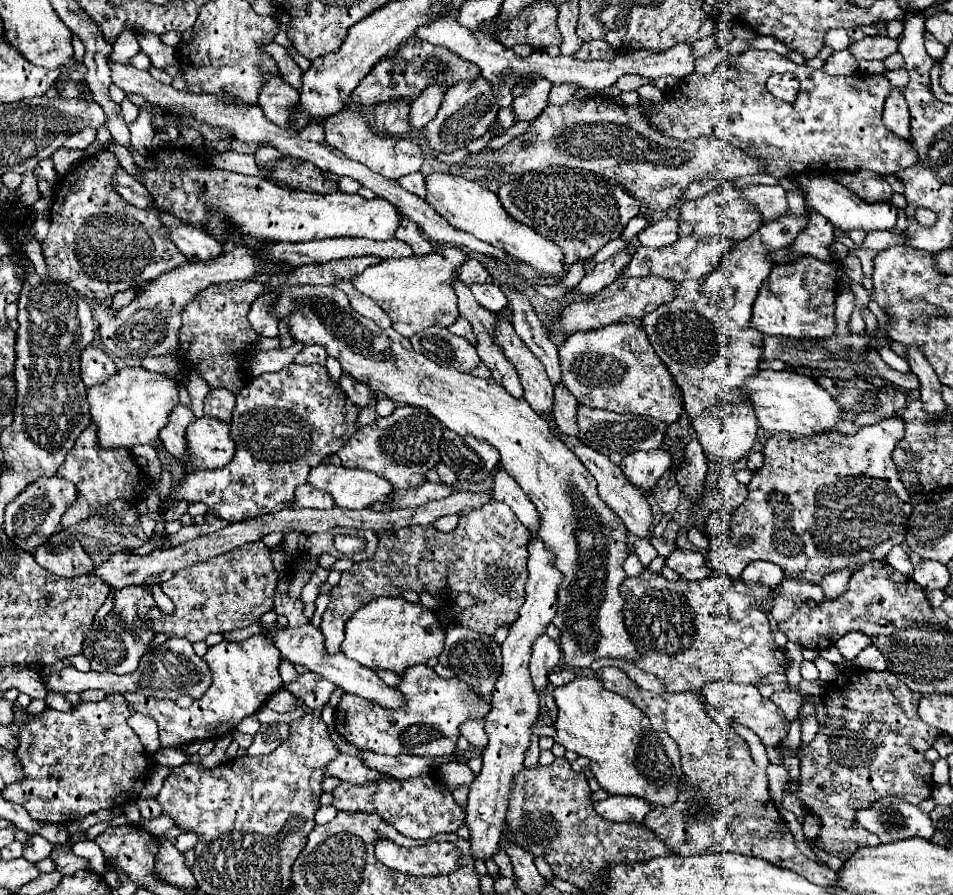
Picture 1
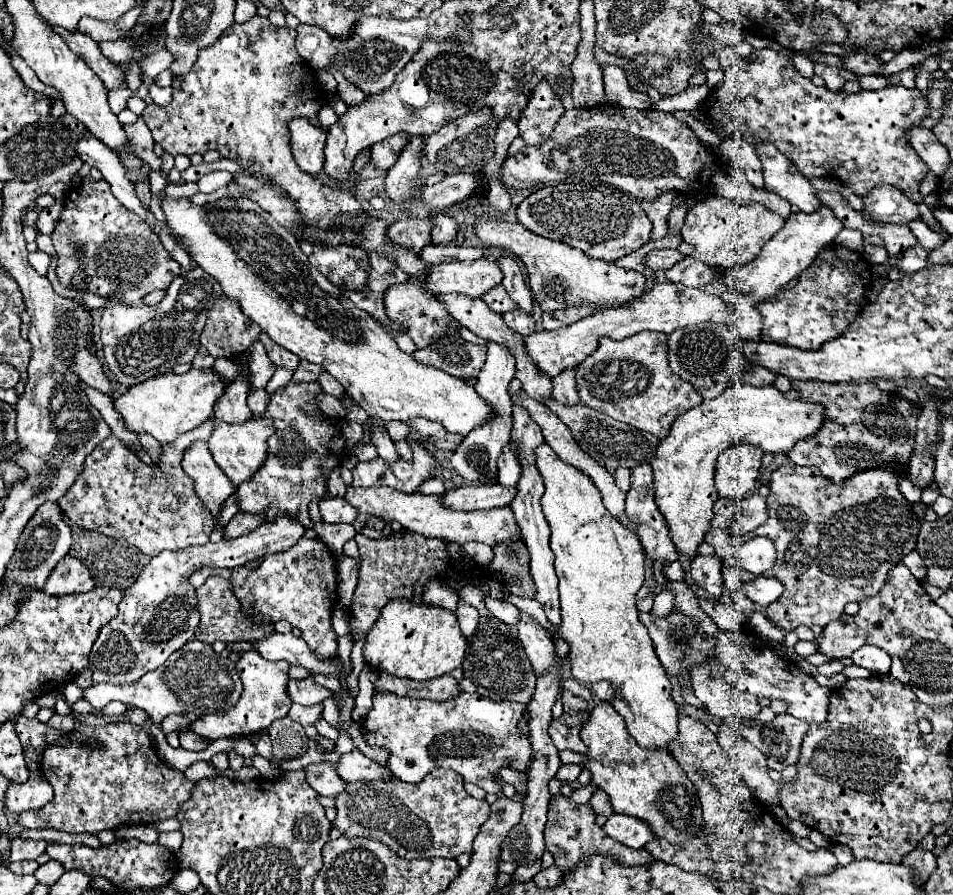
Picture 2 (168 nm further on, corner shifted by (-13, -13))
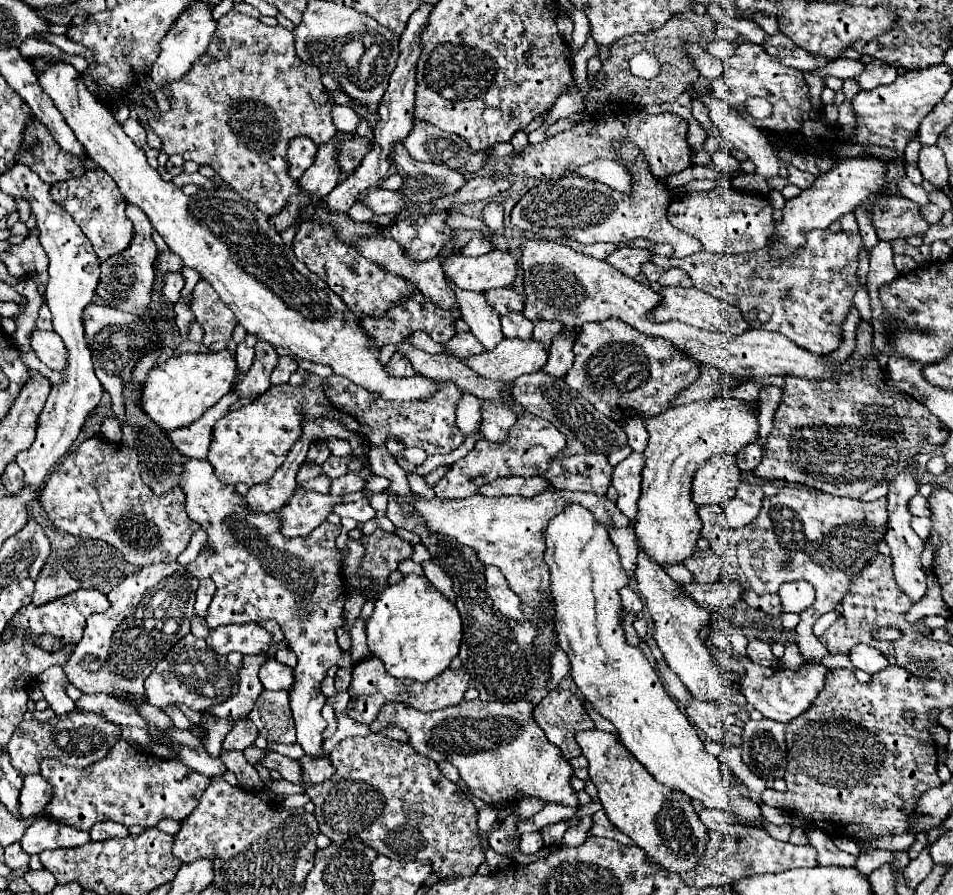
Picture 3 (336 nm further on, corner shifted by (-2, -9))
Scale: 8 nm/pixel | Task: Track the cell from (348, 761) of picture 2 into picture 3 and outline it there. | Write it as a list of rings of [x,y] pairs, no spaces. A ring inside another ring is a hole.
[[[300,757],[300,767],[302,767],[302,783],[304,785],[314,785],[330,779],[334,775],[334,767],[330,765],[328,757],[322,757],[322,761],[314,761],[314,757]]]

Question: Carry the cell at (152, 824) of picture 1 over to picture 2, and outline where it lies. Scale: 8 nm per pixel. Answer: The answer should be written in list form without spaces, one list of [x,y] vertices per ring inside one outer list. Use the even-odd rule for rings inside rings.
[[[127,825],[127,827],[121,827],[115,831],[117,837],[123,837],[123,839],[139,839],[143,843],[155,843],[159,839],[159,833],[151,827],[151,825]]]

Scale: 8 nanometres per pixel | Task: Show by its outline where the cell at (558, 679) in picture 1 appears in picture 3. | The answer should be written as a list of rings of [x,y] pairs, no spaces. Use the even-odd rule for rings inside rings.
[[[586,703],[586,709],[588,709],[588,713],[590,713],[590,717],[592,717],[592,721],[594,721],[594,725],[596,725],[596,729],[598,729],[598,731],[606,731],[606,733],[616,735],[616,733],[614,733],[614,727],[612,727],[612,725],[602,717],[602,715],[594,713],[594,709],[590,707],[590,703]]]

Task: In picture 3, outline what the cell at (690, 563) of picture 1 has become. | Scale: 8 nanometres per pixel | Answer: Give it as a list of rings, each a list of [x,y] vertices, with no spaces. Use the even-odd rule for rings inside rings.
[[[698,549],[692,557],[684,561],[684,565],[694,573],[696,583],[714,583],[720,579],[722,561],[712,549],[706,549],[706,551]]]

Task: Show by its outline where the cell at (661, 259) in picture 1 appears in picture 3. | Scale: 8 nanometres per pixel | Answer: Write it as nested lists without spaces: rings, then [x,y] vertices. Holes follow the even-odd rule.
[[[646,263],[646,265],[642,265],[642,269],[640,269],[640,273],[650,281],[650,283],[656,283],[660,277],[662,277],[662,273],[664,273],[664,269],[662,267],[656,267],[654,263]]]

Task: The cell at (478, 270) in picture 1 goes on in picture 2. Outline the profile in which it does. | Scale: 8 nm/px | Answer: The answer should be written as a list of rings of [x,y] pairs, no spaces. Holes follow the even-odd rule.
[[[503,285],[493,287],[493,289],[487,291],[481,299],[483,299],[495,313],[505,313],[505,311],[509,311],[509,309],[517,309],[515,301],[509,297],[509,293],[505,291]]]

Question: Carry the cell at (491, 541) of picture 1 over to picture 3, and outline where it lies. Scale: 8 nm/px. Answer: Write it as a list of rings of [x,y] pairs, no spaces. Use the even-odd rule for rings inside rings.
[[[376,529],[372,535],[366,535],[362,539],[362,545],[366,547],[366,555],[362,559],[360,575],[372,577],[376,583],[374,597],[386,587],[386,579],[392,571],[396,571],[398,563],[404,559],[410,559],[412,545],[398,535],[386,533],[382,529]]]

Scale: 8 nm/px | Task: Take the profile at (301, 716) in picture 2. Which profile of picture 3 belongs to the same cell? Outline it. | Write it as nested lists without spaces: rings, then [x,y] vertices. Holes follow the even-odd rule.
[[[188,459],[186,469],[182,473],[182,491],[186,493],[186,513],[192,521],[196,521],[208,535],[208,549],[202,551],[194,563],[186,569],[196,579],[212,579],[216,583],[216,595],[208,607],[206,621],[208,627],[220,627],[230,623],[262,623],[276,621],[286,637],[288,647],[296,653],[298,665],[294,667],[294,685],[290,689],[290,709],[296,721],[298,745],[310,757],[326,757],[322,749],[322,731],[326,729],[326,721],[320,715],[326,697],[320,691],[320,683],[326,677],[328,669],[336,663],[342,667],[352,667],[352,659],[344,653],[336,643],[336,629],[344,625],[344,601],[346,587],[342,579],[342,553],[336,547],[336,537],[340,535],[342,525],[322,523],[314,533],[306,537],[284,537],[280,533],[282,517],[278,511],[274,513],[254,513],[248,509],[246,499],[236,491],[234,485],[226,485],[214,477],[214,469],[208,461]]]

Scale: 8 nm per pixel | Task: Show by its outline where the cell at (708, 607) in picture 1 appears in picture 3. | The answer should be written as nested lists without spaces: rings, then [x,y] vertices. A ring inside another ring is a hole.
[[[734,653],[734,659],[738,659],[746,667],[746,675],[740,679],[746,701],[754,705],[754,709],[760,711],[766,719],[782,721],[782,723],[792,721],[812,705],[814,697],[818,697],[818,693],[822,691],[824,677],[828,673],[828,669],[818,661],[804,663],[798,671],[788,671],[788,669],[766,669],[766,667],[754,665],[748,657],[736,655],[736,653]]]

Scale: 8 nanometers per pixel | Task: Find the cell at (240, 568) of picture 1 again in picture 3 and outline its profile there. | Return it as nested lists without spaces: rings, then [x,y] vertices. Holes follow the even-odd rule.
[[[202,579],[202,581],[200,581],[200,587],[198,587],[198,591],[196,591],[196,605],[194,605],[198,615],[206,615],[206,609],[208,609],[208,605],[210,605],[214,593],[216,593],[214,581]]]

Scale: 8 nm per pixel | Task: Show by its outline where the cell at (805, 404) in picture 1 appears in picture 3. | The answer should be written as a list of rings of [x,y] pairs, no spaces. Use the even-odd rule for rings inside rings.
[[[716,397],[666,409],[646,421],[650,439],[644,451],[646,467],[642,471],[642,495],[638,499],[634,533],[638,547],[660,567],[684,563],[684,559],[696,551],[702,521],[698,519],[698,507],[690,497],[692,473],[708,457],[720,453],[736,455],[744,445],[758,439],[760,425],[750,405],[752,403],[738,399]]]

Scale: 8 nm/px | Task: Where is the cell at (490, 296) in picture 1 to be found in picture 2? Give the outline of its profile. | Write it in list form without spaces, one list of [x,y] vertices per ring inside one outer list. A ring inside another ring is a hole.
[[[513,309],[513,311],[503,313],[503,319],[505,319],[509,329],[513,329],[521,335],[529,335],[529,333],[535,331],[535,319],[531,315],[527,315],[525,311],[521,311],[521,309]]]

